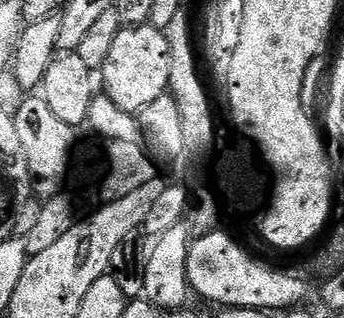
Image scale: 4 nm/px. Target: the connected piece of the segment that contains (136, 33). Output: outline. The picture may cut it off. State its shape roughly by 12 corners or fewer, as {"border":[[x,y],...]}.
{"border":[[123,26],[100,83],[139,113],[167,94],[165,30]]}

